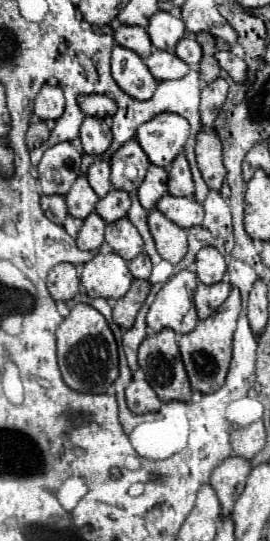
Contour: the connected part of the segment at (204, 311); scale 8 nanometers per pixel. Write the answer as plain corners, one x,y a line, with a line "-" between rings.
225,281
213,283
213,285
203,285
199,283
195,289
195,307
199,313
199,319
209,317
229,295
231,285

